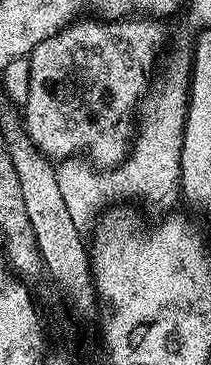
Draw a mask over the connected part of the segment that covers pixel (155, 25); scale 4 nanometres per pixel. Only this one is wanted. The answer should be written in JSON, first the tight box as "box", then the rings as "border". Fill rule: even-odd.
{"box":[24,17,166,169],"border":[[[79,17],[57,31],[52,37],[40,41],[40,45],[36,45],[30,50],[28,56],[29,75],[27,77],[27,91],[24,94],[24,100],[26,100],[24,126],[26,134],[30,136],[30,140],[36,144],[39,151],[47,159],[61,161],[71,157],[82,157],[85,156],[84,153],[87,151],[91,159],[89,159],[89,162],[98,169],[117,169],[125,163],[126,156],[130,154],[132,140],[136,135],[136,112],[139,110],[140,104],[146,98],[152,86],[152,80],[156,75],[156,68],[159,66],[158,54],[161,53],[162,46],[166,43],[166,27],[162,23],[165,22],[159,21],[154,17],[127,17],[124,19],[107,20],[101,17]]]}

